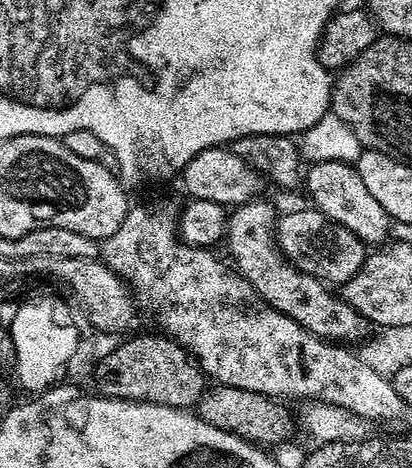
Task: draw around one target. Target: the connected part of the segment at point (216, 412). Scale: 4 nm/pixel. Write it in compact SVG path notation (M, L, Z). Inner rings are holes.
M216 386L215 391L204 392L197 404L197 413L205 422L231 431L243 439L262 447L280 446L292 438L297 431L297 423L286 409L270 396L257 394L256 391L241 390L236 387Z

